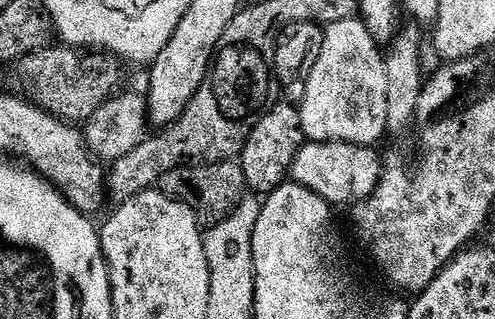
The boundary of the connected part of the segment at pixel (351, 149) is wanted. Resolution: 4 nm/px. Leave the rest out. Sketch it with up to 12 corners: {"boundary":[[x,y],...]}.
{"boundary":[[310,140],[291,179],[333,206],[373,194],[377,152],[352,140]]}

